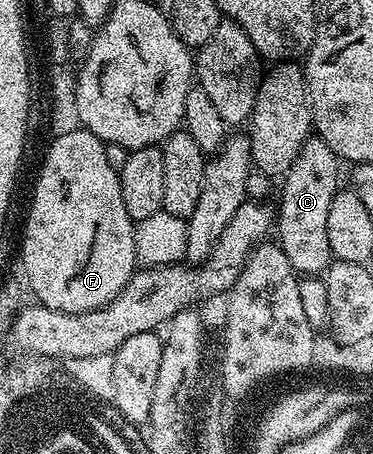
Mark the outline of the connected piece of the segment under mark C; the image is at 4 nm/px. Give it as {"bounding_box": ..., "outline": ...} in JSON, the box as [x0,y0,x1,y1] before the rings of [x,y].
{"bounding_box":[274,136,342,275],"outline":[[[309,136],[302,144],[298,156],[294,156],[294,164],[290,164],[288,171],[282,175],[284,187],[281,190],[279,187],[278,190],[280,210],[278,206],[274,214],[274,230],[277,235],[280,233],[278,244],[282,248],[282,252],[286,252],[286,260],[290,260],[290,264],[296,269],[297,275],[323,275],[334,261],[330,239],[326,233],[326,223],[330,204],[342,186],[342,183],[340,183],[340,166],[342,167],[341,159],[337,158],[334,148],[330,148],[330,144],[326,144],[326,140],[322,140],[318,136]]]}

